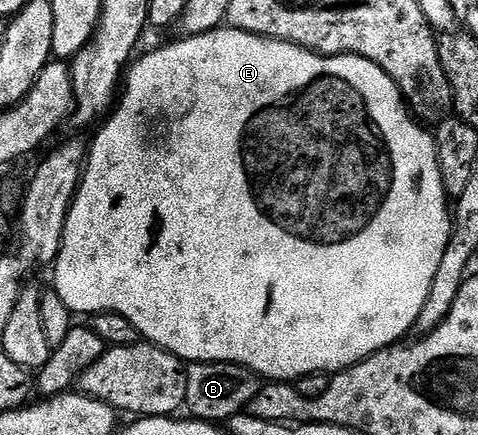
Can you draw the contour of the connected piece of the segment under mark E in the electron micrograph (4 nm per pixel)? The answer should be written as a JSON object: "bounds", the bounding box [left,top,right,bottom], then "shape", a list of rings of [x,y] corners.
{"bounds":[52,26,453,382],"shape":[[[222,26],[211,32],[198,36],[185,36],[174,44],[165,44],[145,57],[134,59],[123,80],[123,91],[119,103],[108,113],[107,119],[96,129],[97,137],[88,145],[85,170],[81,174],[81,185],[69,207],[65,219],[65,229],[61,239],[61,248],[56,254],[53,268],[52,287],[59,298],[68,306],[70,313],[113,312],[122,316],[135,326],[138,337],[158,348],[175,354],[183,362],[216,362],[218,364],[238,364],[257,373],[258,377],[269,382],[295,382],[300,376],[310,376],[316,372],[336,374],[344,368],[357,364],[373,356],[379,350],[398,343],[408,328],[412,329],[419,318],[419,310],[427,302],[427,294],[431,294],[431,282],[435,282],[435,273],[439,271],[439,262],[443,262],[443,250],[447,250],[449,236],[453,232],[451,219],[451,200],[443,190],[443,178],[439,174],[439,158],[437,157],[437,141],[428,127],[422,126],[407,107],[405,97],[397,89],[397,84],[378,64],[362,56],[323,56],[312,52],[310,48],[300,48],[298,44],[289,44],[285,40],[273,40],[269,36],[256,36],[238,28]]]}

